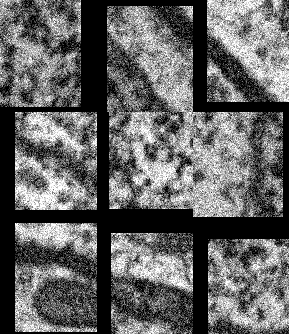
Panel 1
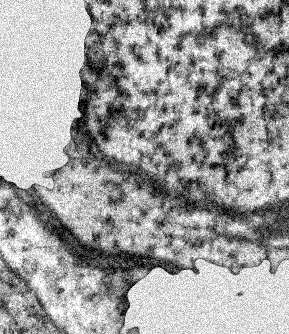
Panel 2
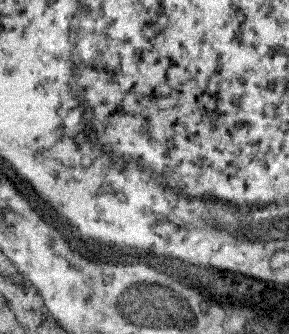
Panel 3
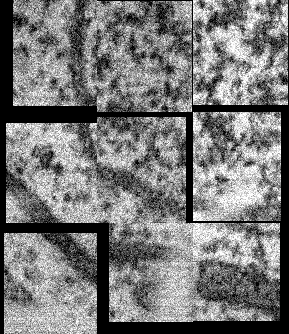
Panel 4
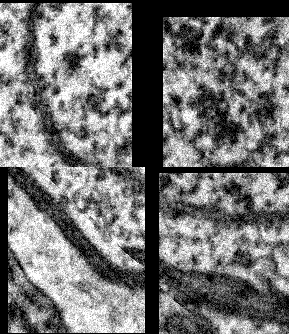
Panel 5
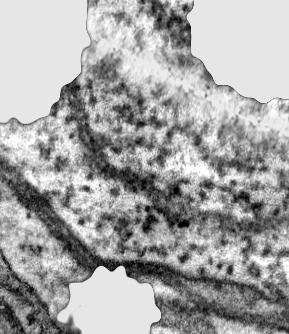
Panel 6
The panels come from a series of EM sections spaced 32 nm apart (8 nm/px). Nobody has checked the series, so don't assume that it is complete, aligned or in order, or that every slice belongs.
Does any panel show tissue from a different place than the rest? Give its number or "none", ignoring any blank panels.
none

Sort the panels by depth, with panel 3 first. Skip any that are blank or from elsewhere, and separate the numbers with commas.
3, 1, 2, 4, 6, 5

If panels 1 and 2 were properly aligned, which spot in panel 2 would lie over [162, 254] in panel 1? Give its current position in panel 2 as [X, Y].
[244, 244]

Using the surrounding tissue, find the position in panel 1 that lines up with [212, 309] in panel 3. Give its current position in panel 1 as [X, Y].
[130, 319]

